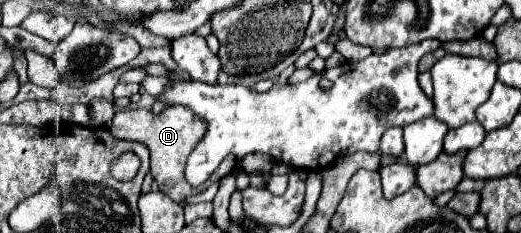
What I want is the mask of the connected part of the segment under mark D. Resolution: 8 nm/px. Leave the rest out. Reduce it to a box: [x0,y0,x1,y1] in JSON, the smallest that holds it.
[109,106,235,204]

